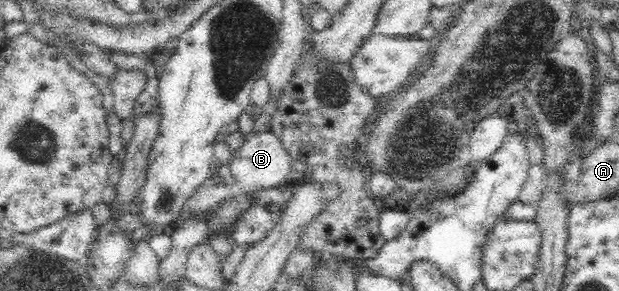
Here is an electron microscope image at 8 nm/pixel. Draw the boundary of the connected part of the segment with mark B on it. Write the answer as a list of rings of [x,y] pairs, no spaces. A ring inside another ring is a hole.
[[[267,131],[261,134],[253,132],[246,134],[243,146],[230,155],[228,165],[238,191],[249,195],[258,190],[276,188],[279,184],[284,184],[292,170],[291,161],[291,155],[287,152],[287,148],[283,147],[283,143],[273,132]]]

